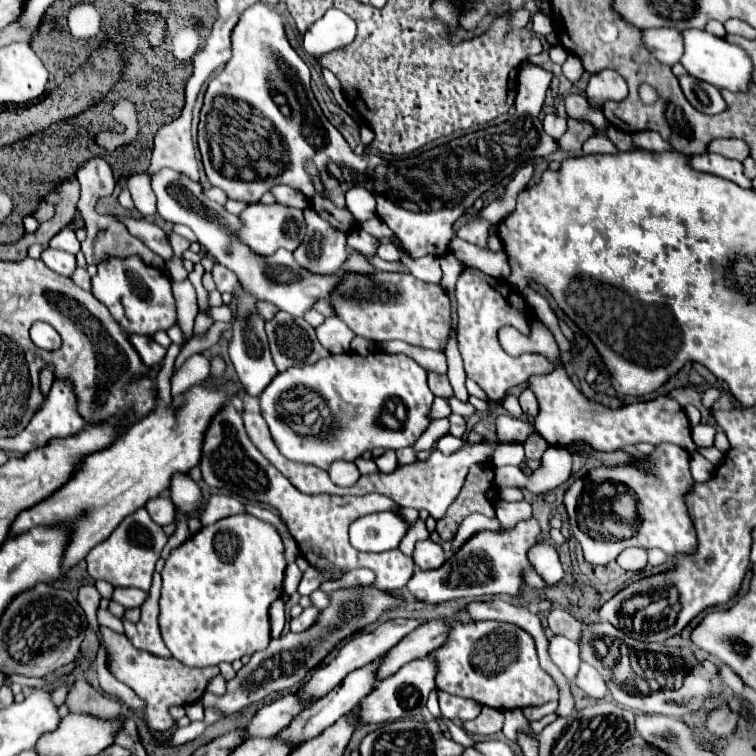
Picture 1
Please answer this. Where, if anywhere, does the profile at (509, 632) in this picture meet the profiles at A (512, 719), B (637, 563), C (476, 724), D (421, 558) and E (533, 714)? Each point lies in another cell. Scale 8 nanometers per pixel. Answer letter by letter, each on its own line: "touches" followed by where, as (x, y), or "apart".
A: touches (513, 708)
B: apart
C: touches (493, 707)
D: apart
E: touches (539, 705)

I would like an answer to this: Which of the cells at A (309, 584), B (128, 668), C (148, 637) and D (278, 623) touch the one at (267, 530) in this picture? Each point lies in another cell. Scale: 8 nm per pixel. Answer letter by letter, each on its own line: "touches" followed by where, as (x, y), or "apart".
A: apart
B: touches (192, 666)
C: touches (157, 619)
D: touches (269, 617)

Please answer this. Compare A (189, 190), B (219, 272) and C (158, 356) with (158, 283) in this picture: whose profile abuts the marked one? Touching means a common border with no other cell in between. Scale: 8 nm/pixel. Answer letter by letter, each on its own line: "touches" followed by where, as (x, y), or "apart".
A: apart
B: apart
C: touches (140, 335)

